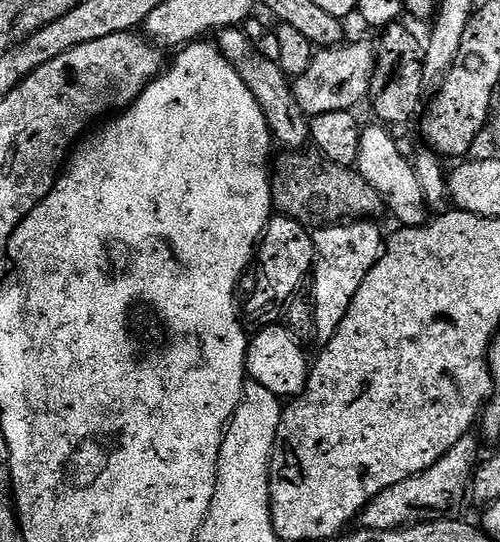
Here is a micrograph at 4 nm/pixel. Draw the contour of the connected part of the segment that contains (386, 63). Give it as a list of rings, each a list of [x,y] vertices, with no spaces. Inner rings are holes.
[[[405,23],[385,26],[380,34],[381,42],[376,42],[377,66],[371,79],[368,104],[373,104],[373,113],[378,122],[386,126],[401,125],[409,121],[422,108],[421,89],[425,83],[425,51],[423,41],[416,37]]]

